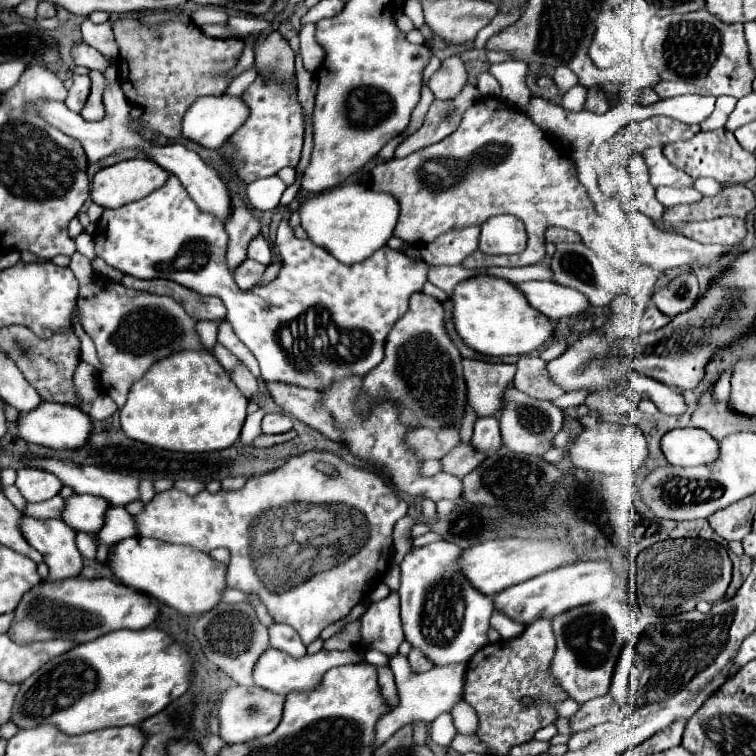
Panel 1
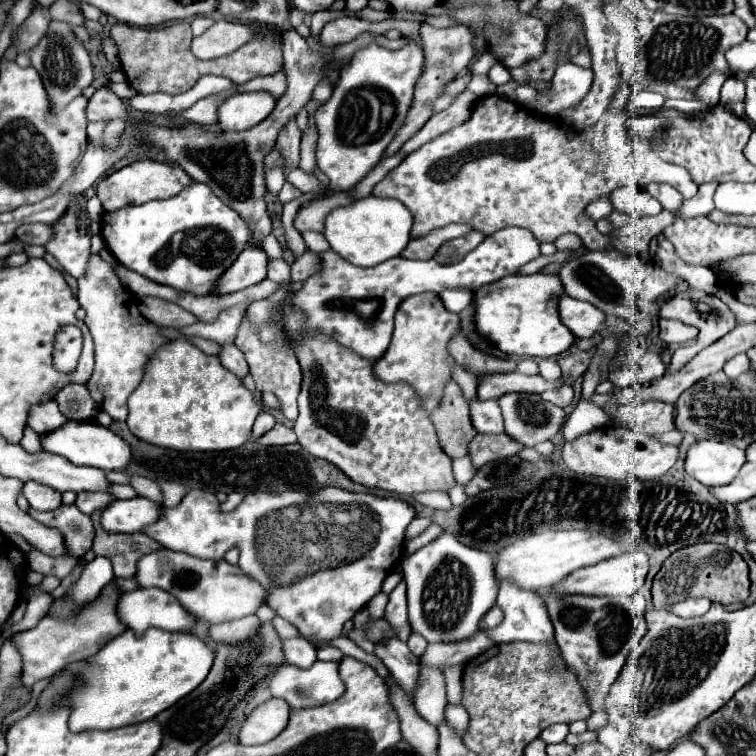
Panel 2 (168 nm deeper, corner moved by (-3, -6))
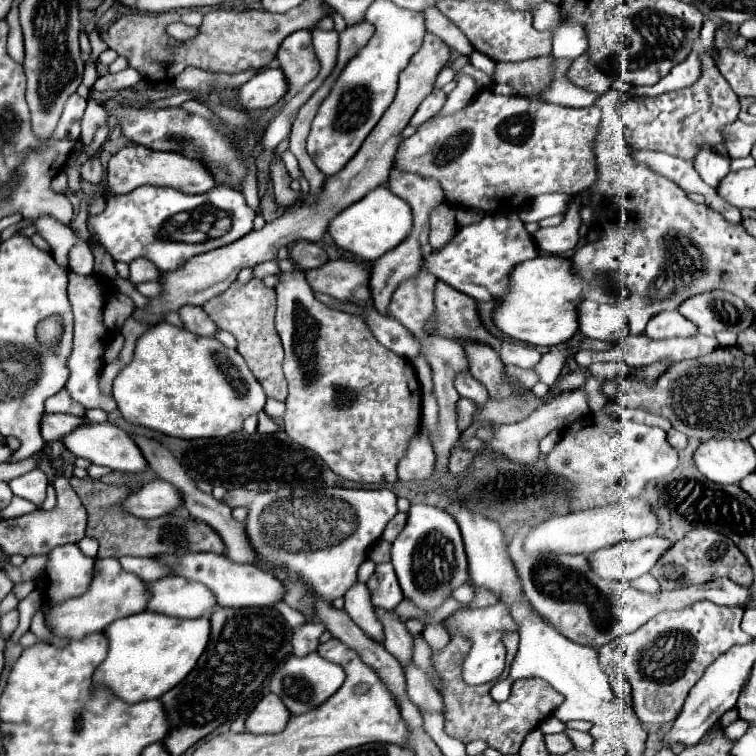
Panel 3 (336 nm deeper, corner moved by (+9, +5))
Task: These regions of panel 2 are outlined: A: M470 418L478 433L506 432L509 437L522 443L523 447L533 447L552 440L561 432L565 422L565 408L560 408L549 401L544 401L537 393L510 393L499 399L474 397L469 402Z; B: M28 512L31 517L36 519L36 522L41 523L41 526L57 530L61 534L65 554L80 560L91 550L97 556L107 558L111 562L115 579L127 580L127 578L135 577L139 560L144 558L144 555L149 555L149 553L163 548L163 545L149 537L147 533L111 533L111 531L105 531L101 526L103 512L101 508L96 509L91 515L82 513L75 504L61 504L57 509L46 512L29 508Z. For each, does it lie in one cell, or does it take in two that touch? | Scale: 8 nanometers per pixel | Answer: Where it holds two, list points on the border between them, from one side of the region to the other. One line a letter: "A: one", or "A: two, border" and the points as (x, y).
A: two, border (498, 400), (503, 429), (505, 431)
B: two, border (91, 515), (92, 527), (95, 531), (91, 549)

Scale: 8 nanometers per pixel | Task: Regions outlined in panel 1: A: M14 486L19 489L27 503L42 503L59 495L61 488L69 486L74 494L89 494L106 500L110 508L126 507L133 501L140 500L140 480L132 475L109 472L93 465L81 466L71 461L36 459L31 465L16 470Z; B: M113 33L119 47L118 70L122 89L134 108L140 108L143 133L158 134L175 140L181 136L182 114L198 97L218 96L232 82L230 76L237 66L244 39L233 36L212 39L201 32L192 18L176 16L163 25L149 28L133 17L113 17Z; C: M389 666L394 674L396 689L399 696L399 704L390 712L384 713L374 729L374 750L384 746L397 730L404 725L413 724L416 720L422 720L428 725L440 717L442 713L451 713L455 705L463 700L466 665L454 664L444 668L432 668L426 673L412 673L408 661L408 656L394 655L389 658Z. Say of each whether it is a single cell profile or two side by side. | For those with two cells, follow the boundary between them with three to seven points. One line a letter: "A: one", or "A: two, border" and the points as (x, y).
A: two, border (30, 465), (52, 472), (64, 485)
B: one
C: one

